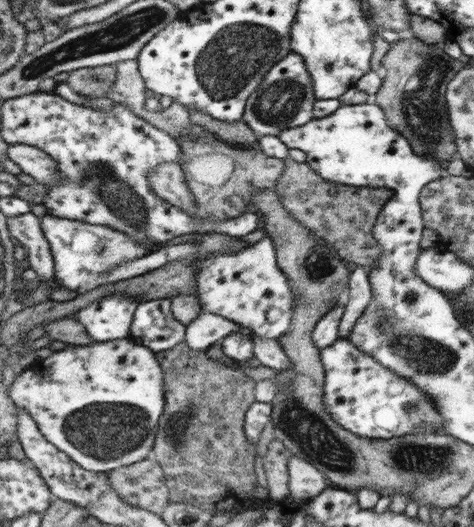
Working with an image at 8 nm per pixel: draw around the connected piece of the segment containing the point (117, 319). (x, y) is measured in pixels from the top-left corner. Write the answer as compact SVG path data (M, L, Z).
M108 290L100 301L90 303L88 307L72 313L71 317L86 328L95 342L127 340L138 304L138 299Z

